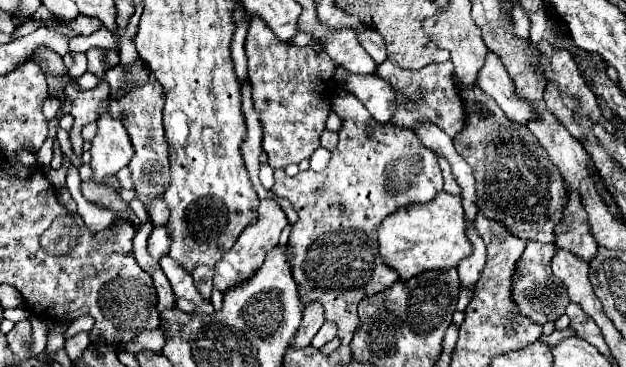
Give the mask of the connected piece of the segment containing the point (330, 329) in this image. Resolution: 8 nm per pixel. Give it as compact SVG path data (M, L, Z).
M324 321L322 329L316 333L316 337L314 337L314 341L312 341L310 345L314 345L314 347L322 347L322 345L326 345L328 341L332 341L332 339L336 337L336 333L338 333L336 325L334 325L332 321Z

